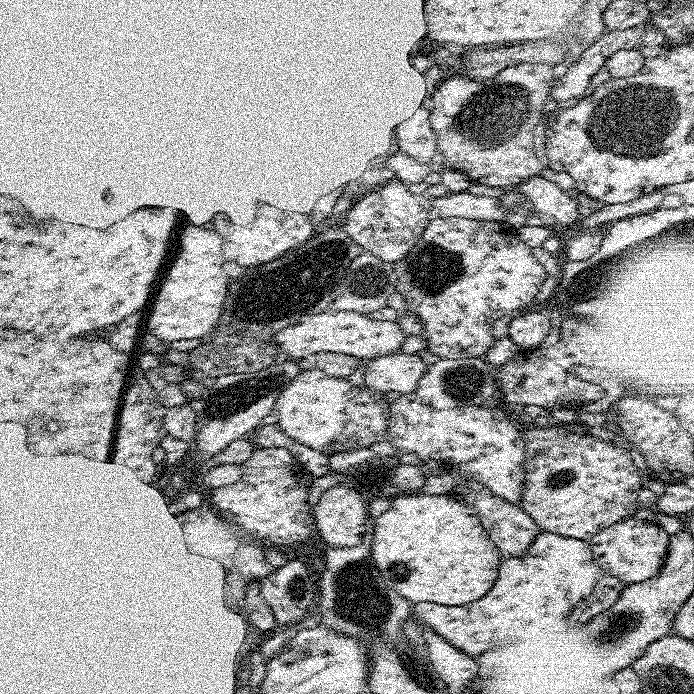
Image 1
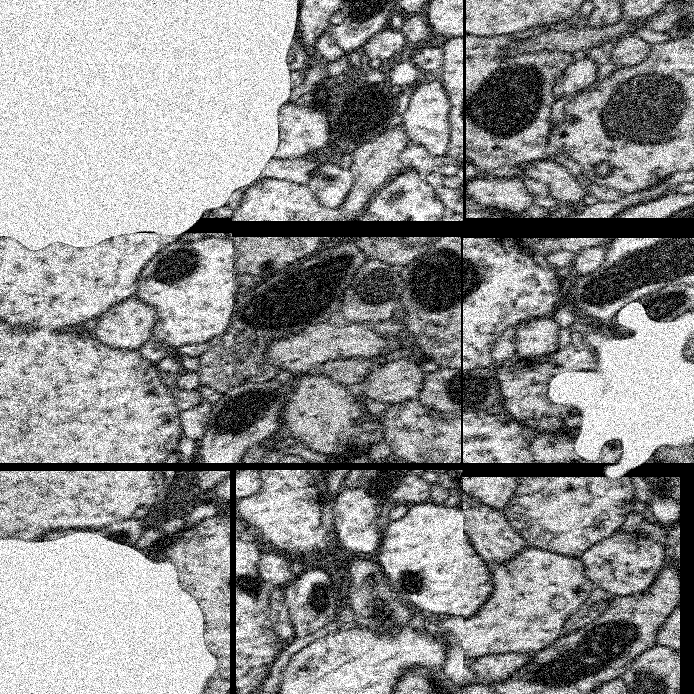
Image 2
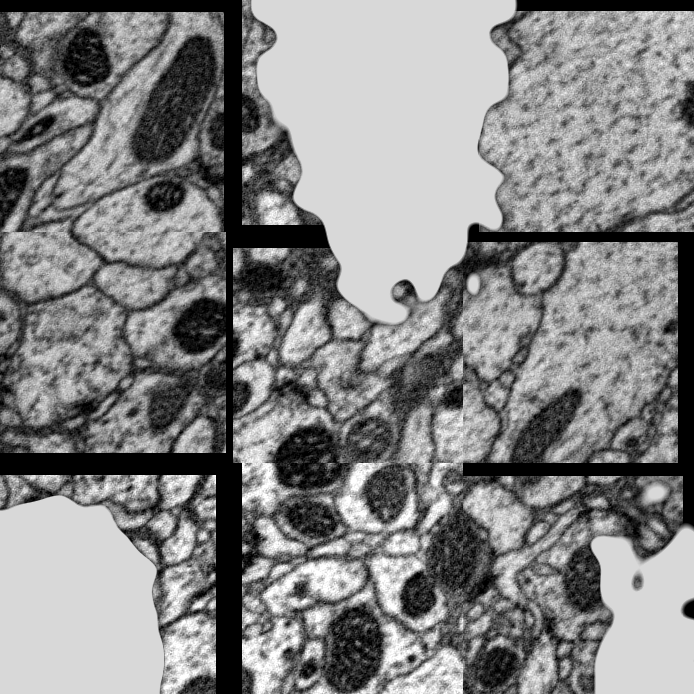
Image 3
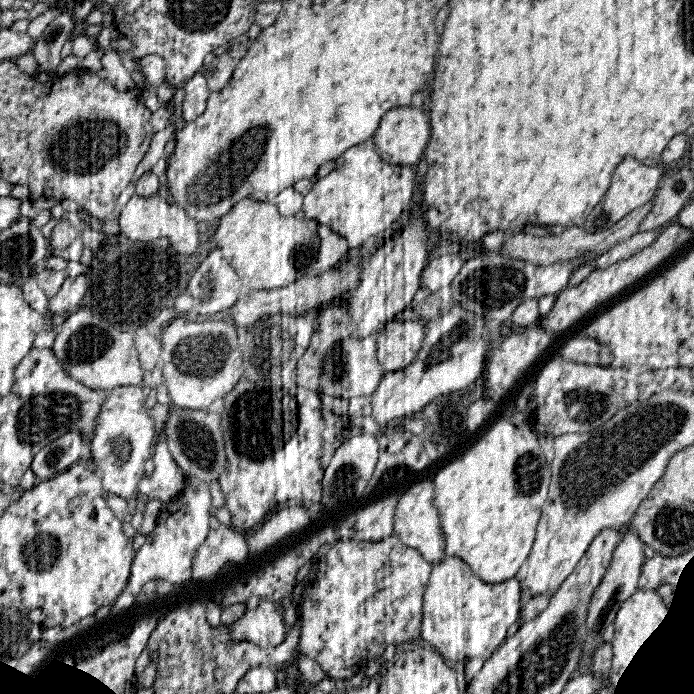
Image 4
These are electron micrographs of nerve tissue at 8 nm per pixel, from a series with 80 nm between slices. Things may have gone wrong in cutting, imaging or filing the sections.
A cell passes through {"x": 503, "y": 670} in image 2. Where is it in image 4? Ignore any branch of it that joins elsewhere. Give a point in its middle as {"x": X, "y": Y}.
{"x": 600, "y": 480}

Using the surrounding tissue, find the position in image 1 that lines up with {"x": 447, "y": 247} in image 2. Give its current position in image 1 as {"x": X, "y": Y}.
{"x": 438, "y": 238}

